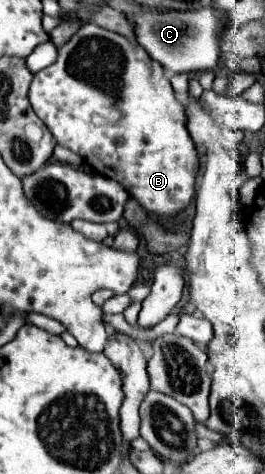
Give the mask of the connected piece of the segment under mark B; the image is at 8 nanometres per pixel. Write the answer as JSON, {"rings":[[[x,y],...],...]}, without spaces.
{"rings":[[[94,23],[82,25],[70,41],[58,49],[56,63],[34,75],[30,103],[58,145],[80,155],[100,175],[122,183],[146,213],[158,219],[174,217],[194,199],[200,155],[186,127],[186,107],[174,97],[174,89],[162,65],[136,41]]]}

